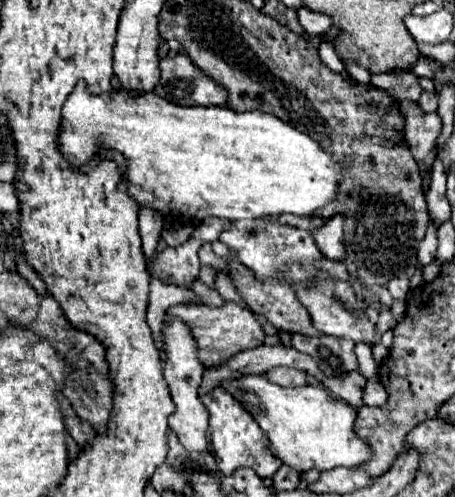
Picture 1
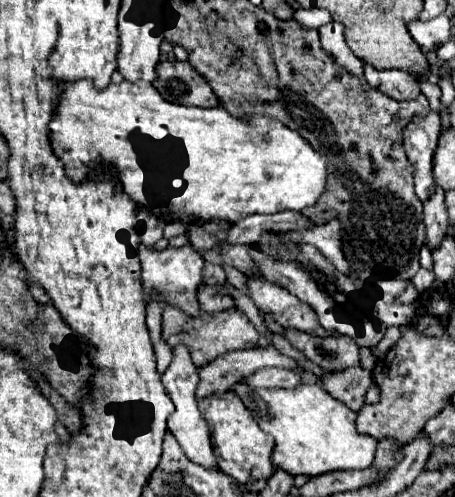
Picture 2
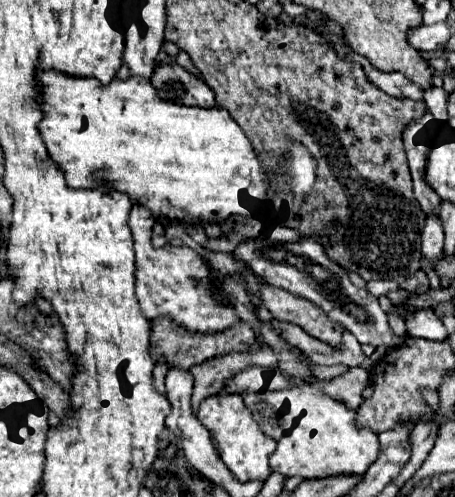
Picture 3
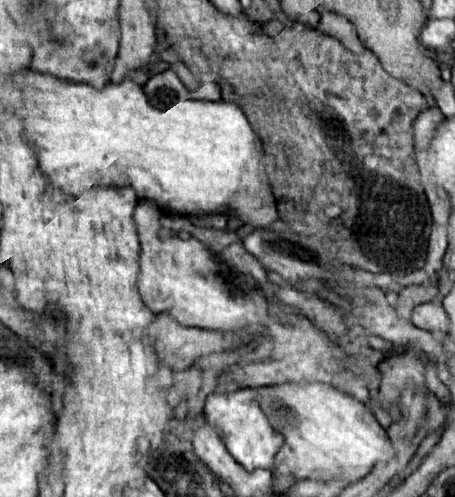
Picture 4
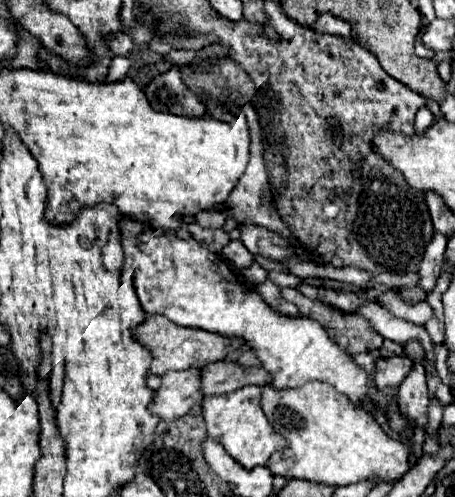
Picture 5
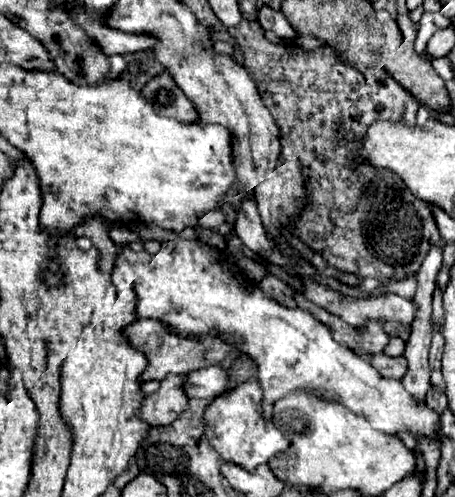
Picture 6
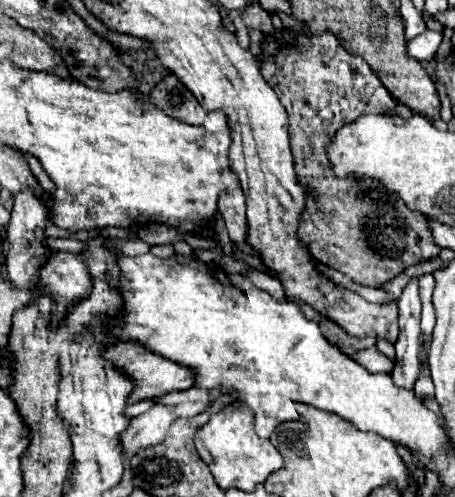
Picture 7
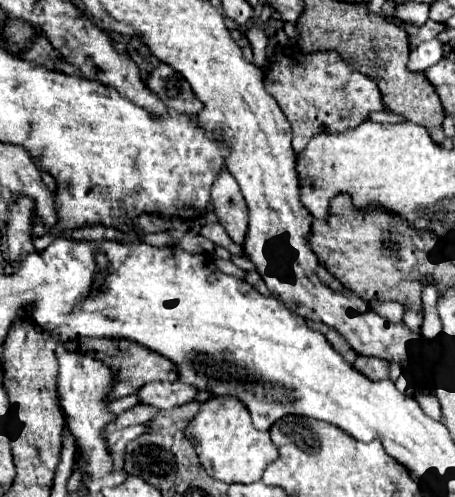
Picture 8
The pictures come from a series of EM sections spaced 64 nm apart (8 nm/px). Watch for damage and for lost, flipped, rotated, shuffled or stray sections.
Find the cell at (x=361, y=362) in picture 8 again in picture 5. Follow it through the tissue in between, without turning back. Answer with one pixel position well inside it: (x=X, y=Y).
(x=391, y=373)

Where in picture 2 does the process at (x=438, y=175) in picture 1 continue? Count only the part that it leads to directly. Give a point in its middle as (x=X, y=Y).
(x=437, y=218)

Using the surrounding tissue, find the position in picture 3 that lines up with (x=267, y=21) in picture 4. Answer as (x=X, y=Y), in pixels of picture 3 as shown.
(x=274, y=14)

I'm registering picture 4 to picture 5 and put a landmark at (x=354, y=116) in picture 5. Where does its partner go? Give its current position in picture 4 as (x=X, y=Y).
(x=355, y=117)

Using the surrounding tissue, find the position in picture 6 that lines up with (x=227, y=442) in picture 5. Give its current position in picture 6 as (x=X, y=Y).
(x=229, y=442)

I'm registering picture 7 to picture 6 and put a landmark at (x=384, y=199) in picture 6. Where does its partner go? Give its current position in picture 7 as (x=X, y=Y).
(x=372, y=197)

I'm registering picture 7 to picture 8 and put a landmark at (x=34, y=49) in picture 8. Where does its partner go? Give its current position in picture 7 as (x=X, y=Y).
(x=38, y=59)

